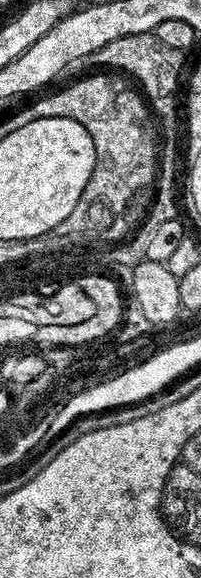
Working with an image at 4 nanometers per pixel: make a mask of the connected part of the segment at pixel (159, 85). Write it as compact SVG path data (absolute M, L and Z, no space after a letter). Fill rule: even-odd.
M152 33L127 35L123 39L115 39L87 58L88 64L97 65L93 67L118 65L123 72L130 73L141 84L140 92L147 98L152 112L158 118L171 117L176 121L179 117L179 86L183 81L181 60L183 60L182 53L175 51L175 47L166 47L163 43L159 43L159 39ZM177 84L179 84L178 89Z

